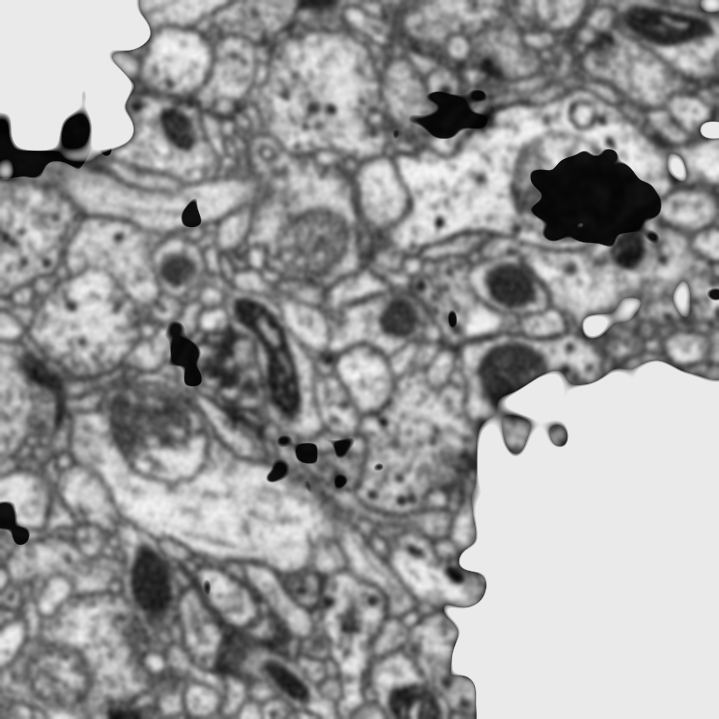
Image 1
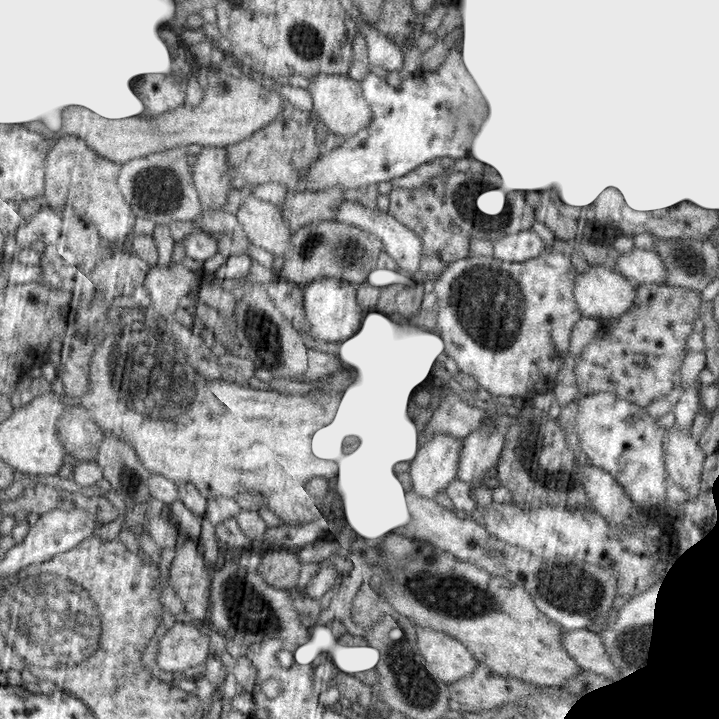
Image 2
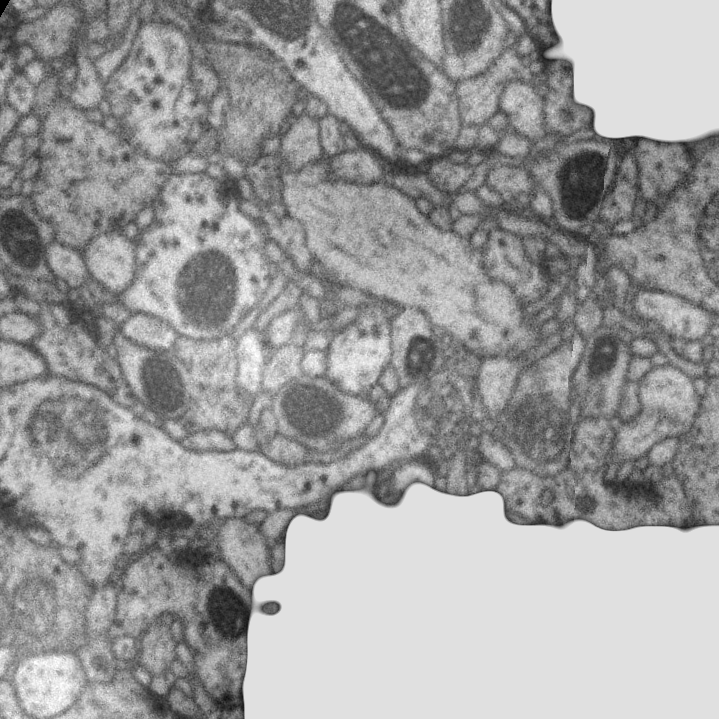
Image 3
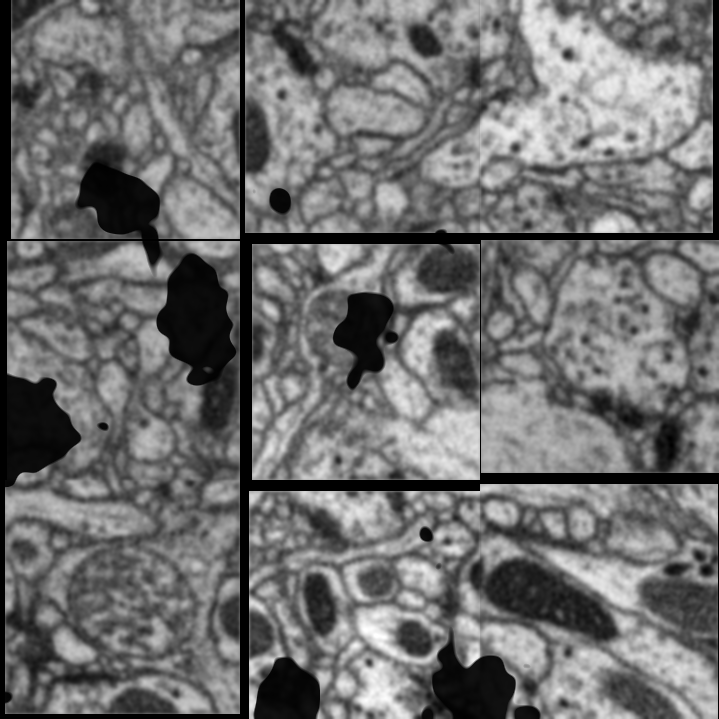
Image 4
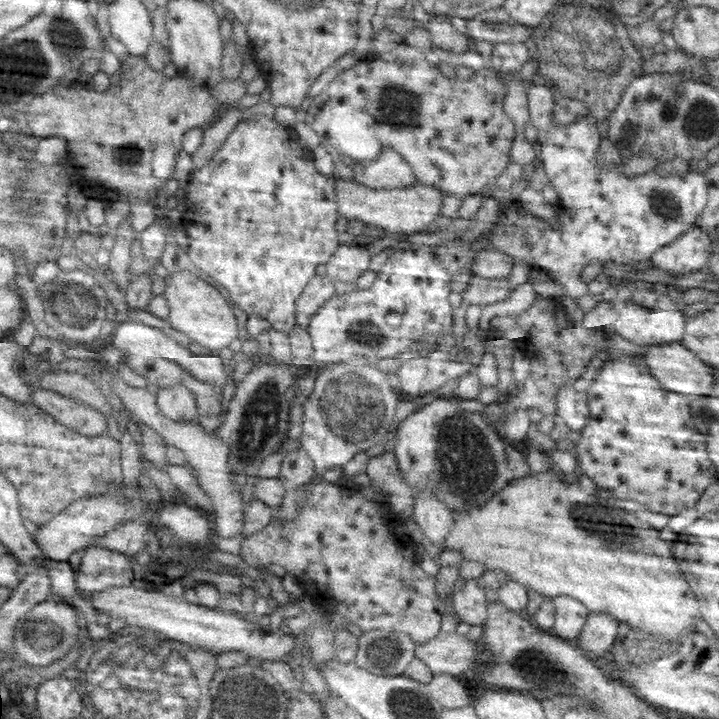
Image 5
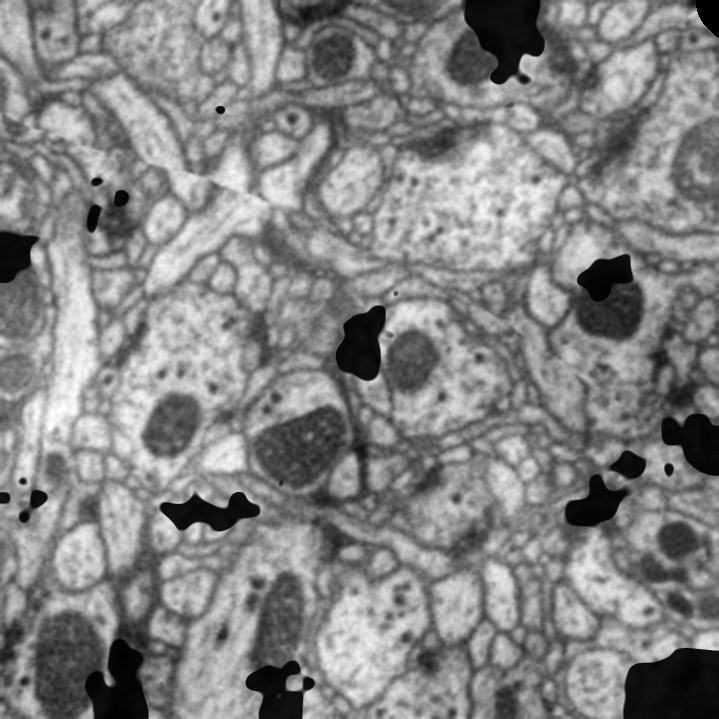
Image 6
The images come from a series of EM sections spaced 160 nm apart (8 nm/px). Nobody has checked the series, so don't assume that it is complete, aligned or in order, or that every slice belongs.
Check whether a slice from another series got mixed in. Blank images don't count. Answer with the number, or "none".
none

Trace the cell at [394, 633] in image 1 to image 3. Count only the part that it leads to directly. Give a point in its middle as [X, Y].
[479, 101]

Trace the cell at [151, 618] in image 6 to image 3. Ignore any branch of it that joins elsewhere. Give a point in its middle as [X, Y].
[301, 145]

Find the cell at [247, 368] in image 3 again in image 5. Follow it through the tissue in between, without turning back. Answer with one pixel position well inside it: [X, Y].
[571, 406]

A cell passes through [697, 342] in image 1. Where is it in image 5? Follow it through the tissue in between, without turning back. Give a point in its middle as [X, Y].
[716, 352]

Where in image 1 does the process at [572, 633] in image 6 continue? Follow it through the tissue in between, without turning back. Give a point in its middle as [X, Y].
[686, 209]

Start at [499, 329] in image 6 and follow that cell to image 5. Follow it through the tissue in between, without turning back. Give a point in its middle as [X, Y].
[348, 264]

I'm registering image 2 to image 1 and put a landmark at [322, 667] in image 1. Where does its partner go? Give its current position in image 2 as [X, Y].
[316, 612]

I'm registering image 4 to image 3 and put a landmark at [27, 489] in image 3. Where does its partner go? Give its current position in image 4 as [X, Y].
[641, 45]

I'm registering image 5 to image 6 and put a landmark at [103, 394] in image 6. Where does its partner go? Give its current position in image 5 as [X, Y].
[351, 640]

